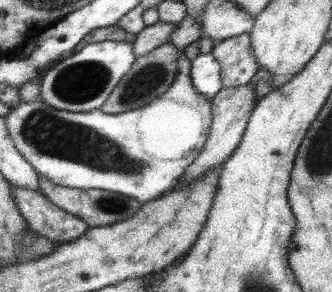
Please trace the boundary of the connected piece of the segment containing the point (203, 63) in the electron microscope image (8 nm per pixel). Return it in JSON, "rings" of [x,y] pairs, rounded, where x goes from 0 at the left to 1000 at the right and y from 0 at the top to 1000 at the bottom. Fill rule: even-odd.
{"rings":[[[602,185],[581,209],[572,212],[572,250],[569,250],[578,291],[599,322],[620,329],[636,339],[648,329],[651,315],[663,312],[669,298],[666,257],[663,257],[663,219],[648,212],[636,185]]]}

